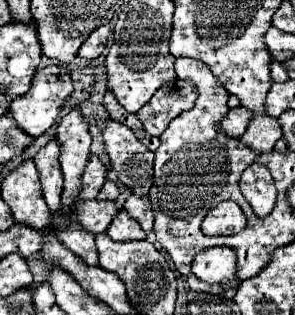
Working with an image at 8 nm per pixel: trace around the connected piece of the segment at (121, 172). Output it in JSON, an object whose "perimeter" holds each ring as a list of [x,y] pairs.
{"perimeter":[[[113,119],[107,121],[103,139],[119,181],[133,193],[147,195],[153,179],[153,153],[127,125]]]}

